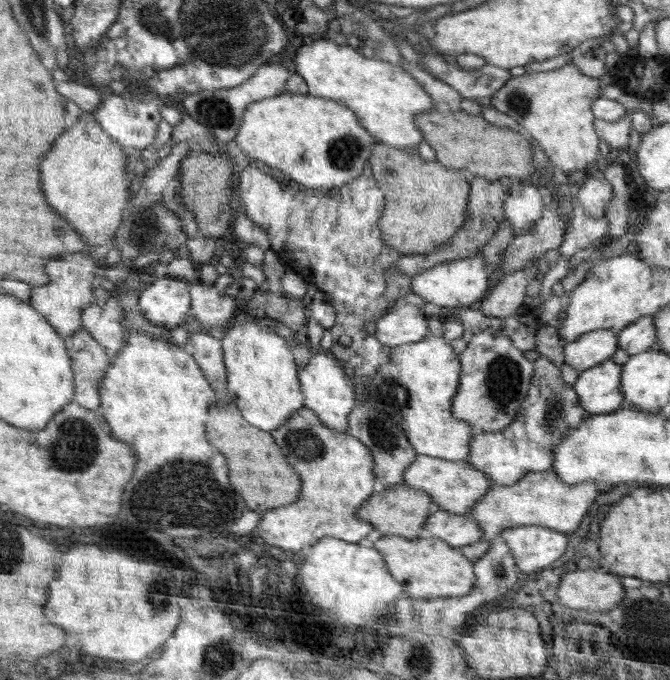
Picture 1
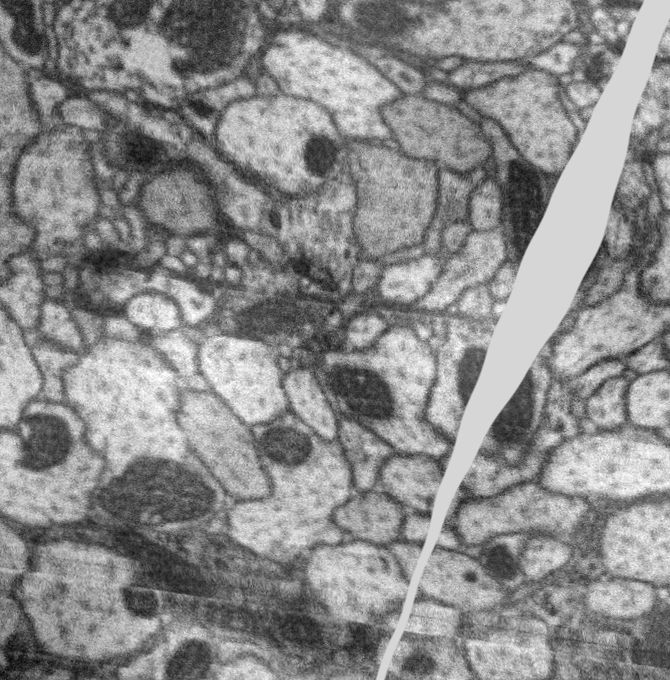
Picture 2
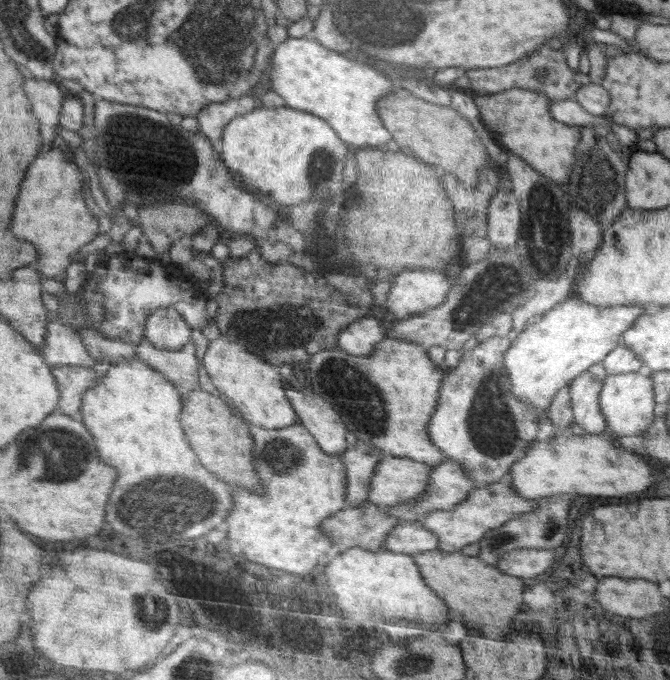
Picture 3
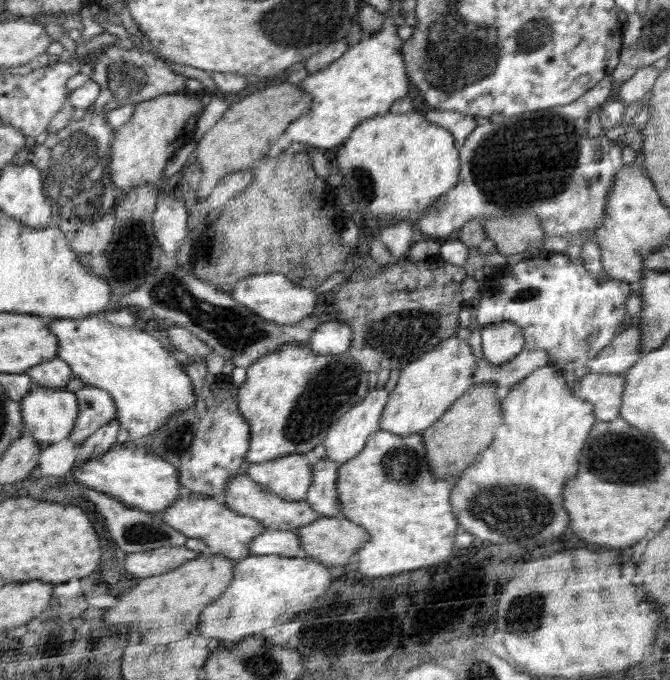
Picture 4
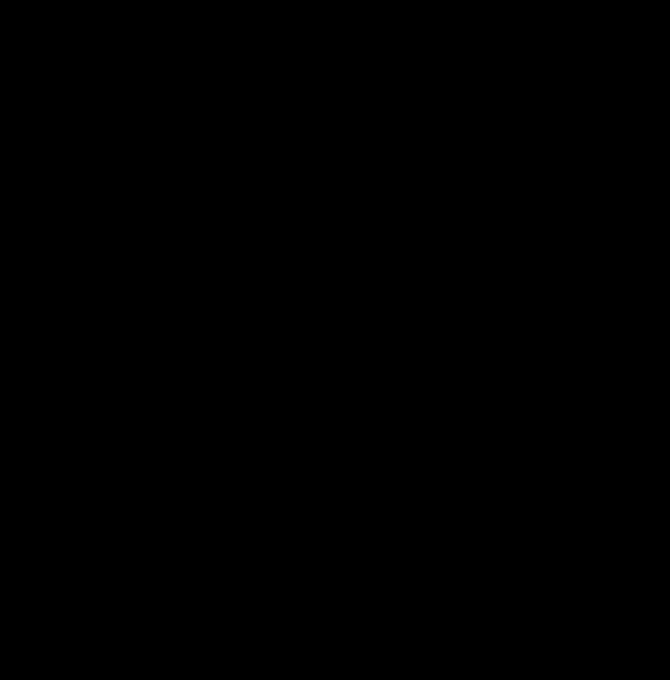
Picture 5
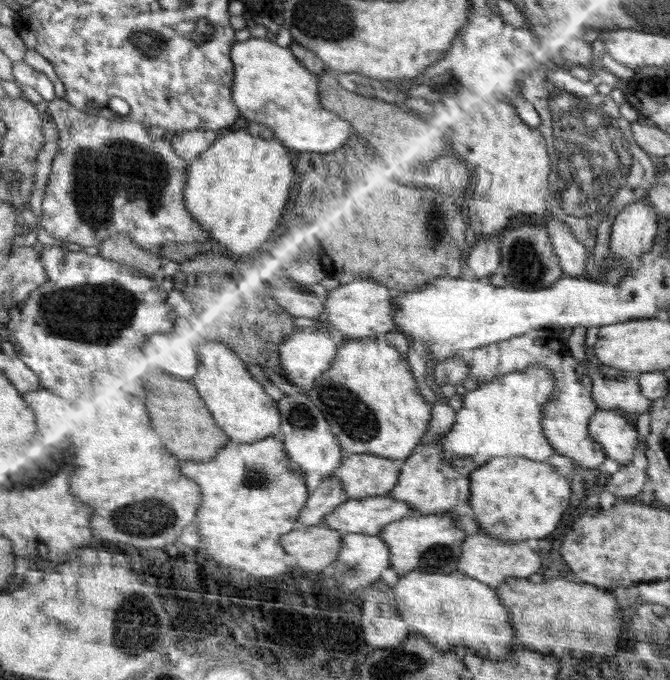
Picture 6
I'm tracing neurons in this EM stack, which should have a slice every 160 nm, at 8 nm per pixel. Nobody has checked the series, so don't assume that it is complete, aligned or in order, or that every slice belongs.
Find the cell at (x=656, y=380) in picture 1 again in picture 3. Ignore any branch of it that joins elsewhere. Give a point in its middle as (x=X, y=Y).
(x=627, y=400)

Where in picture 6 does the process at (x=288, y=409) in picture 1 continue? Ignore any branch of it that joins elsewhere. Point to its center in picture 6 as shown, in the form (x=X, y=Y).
(x=243, y=411)

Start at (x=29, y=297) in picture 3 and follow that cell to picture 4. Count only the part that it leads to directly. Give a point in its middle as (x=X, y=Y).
(x=669, y=300)

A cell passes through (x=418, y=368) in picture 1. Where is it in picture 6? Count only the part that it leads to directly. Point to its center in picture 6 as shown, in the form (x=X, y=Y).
(x=369, y=395)

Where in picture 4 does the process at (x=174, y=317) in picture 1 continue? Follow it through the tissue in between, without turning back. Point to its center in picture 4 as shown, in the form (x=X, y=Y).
(x=501, y=341)

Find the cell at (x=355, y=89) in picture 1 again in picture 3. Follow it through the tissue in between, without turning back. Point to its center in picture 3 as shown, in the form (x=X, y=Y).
(x=311, y=78)

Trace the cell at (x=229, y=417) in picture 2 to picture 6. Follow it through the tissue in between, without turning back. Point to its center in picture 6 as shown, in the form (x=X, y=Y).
(x=178, y=413)

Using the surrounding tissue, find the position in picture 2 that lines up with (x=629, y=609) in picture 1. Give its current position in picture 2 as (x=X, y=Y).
(x=639, y=613)

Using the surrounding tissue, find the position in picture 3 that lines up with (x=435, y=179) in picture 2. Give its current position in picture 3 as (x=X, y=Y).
(x=456, y=187)

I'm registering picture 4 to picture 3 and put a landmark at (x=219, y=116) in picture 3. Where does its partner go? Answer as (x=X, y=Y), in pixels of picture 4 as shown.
(x=450, y=116)

